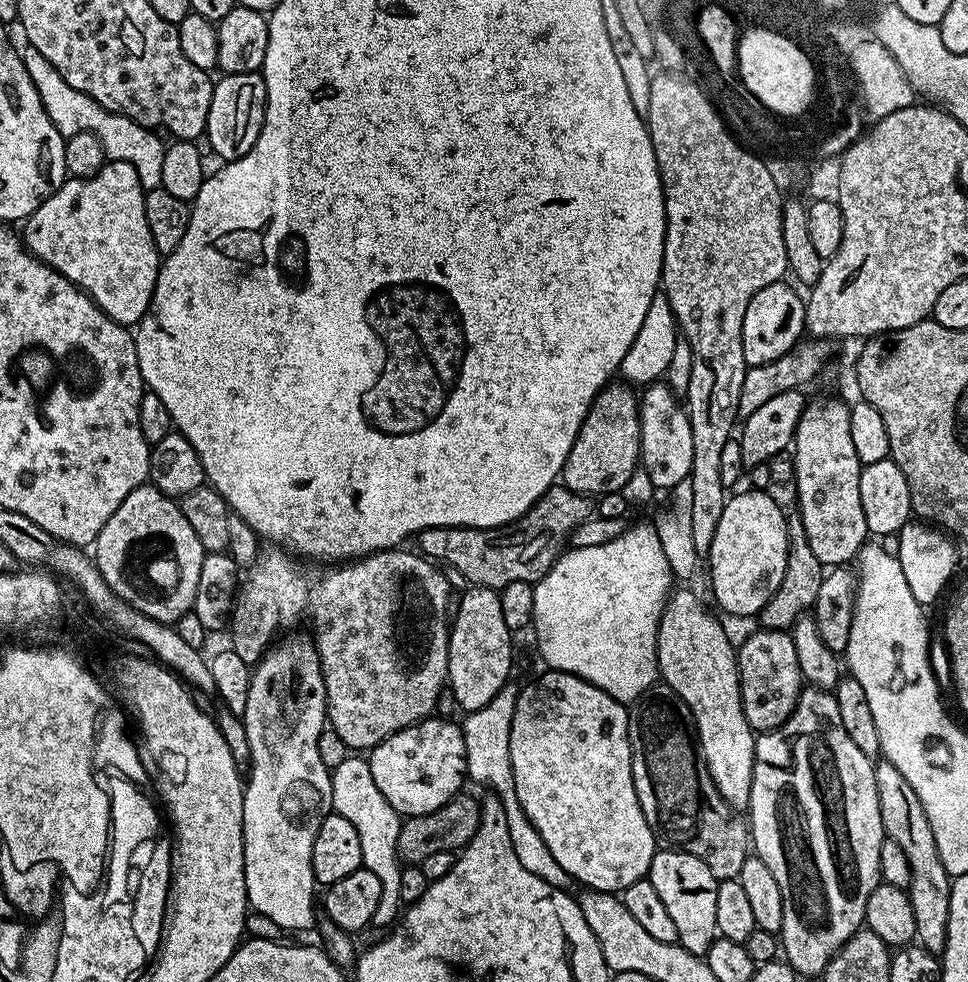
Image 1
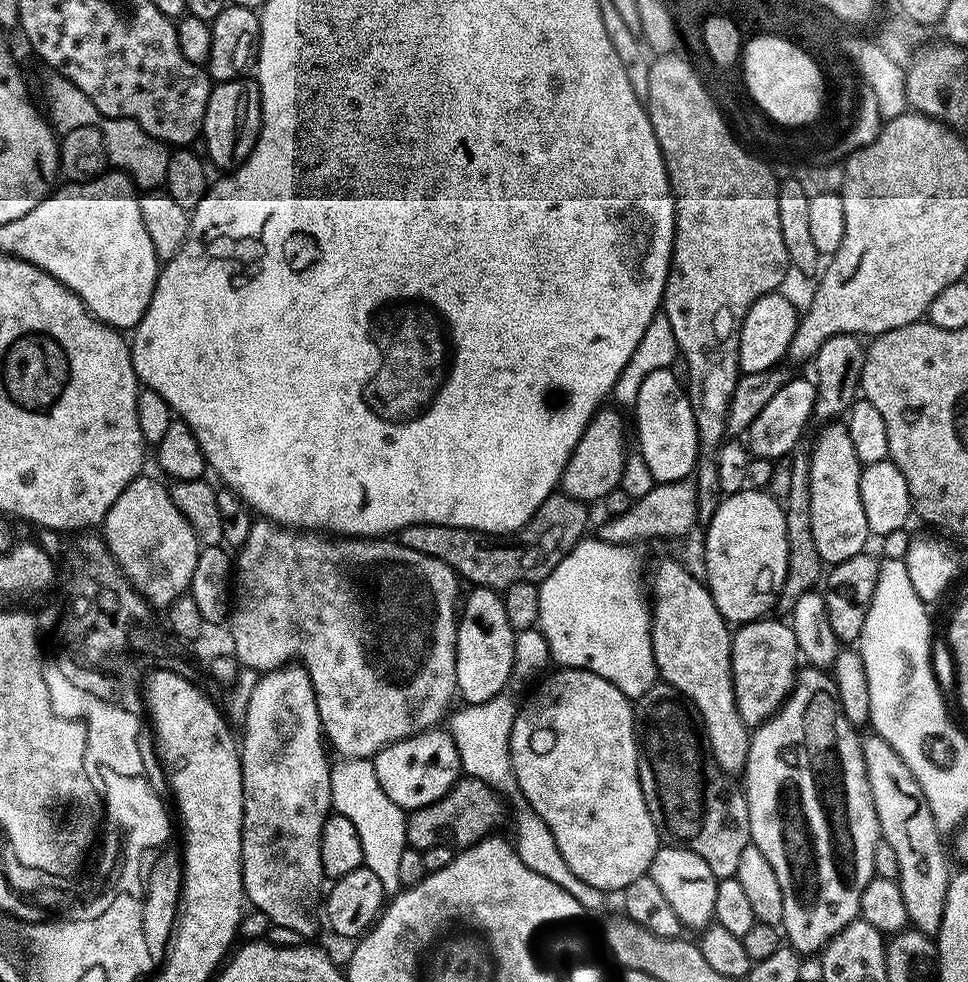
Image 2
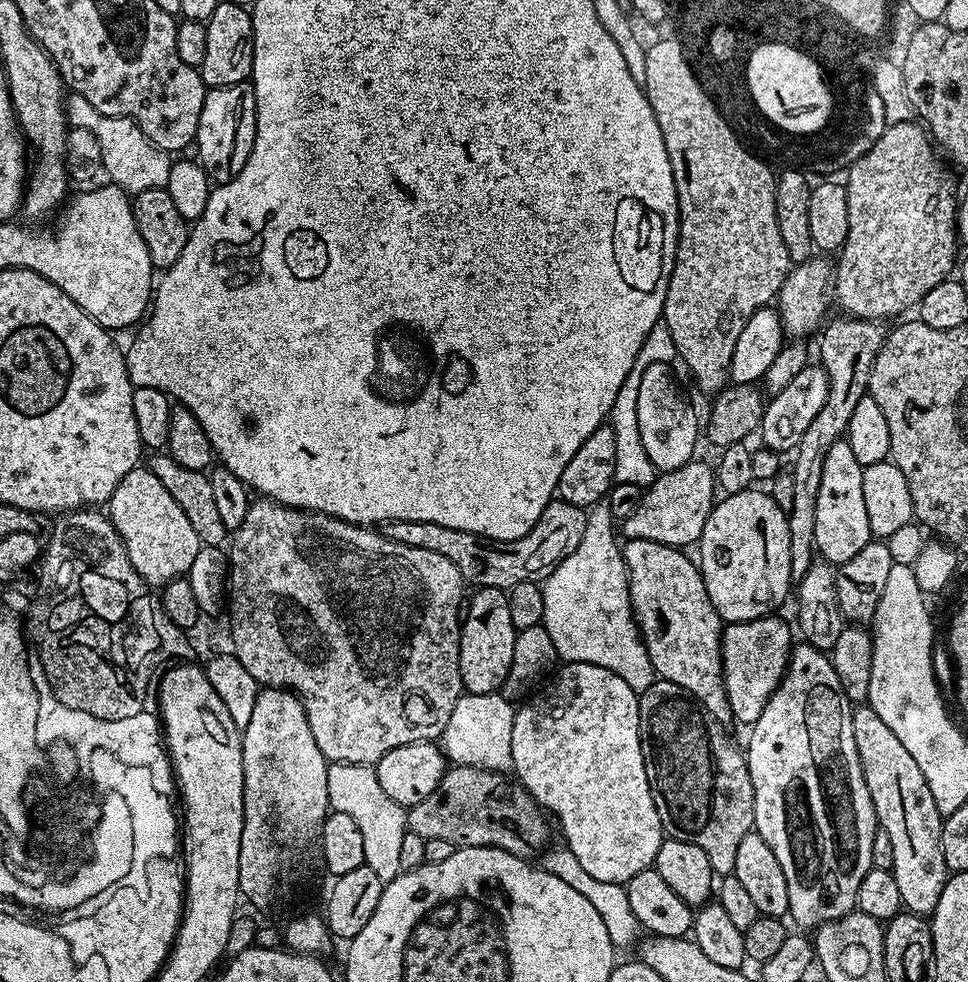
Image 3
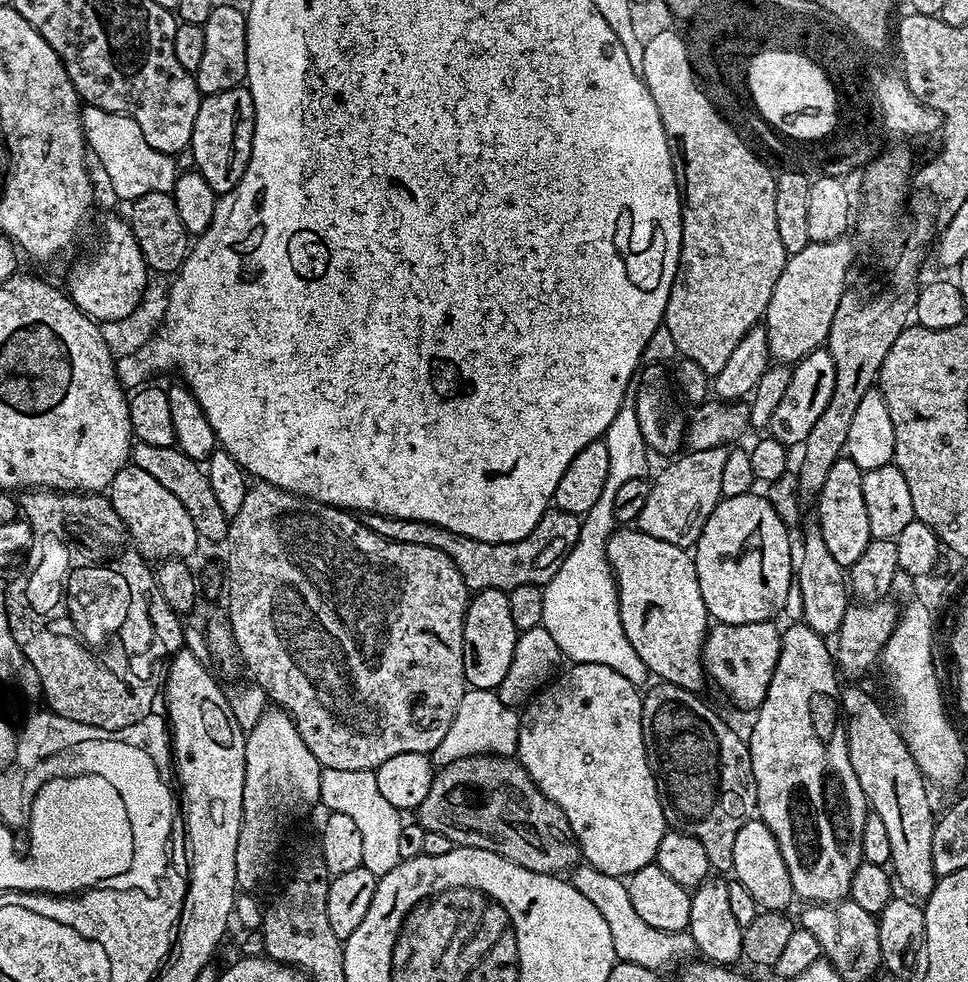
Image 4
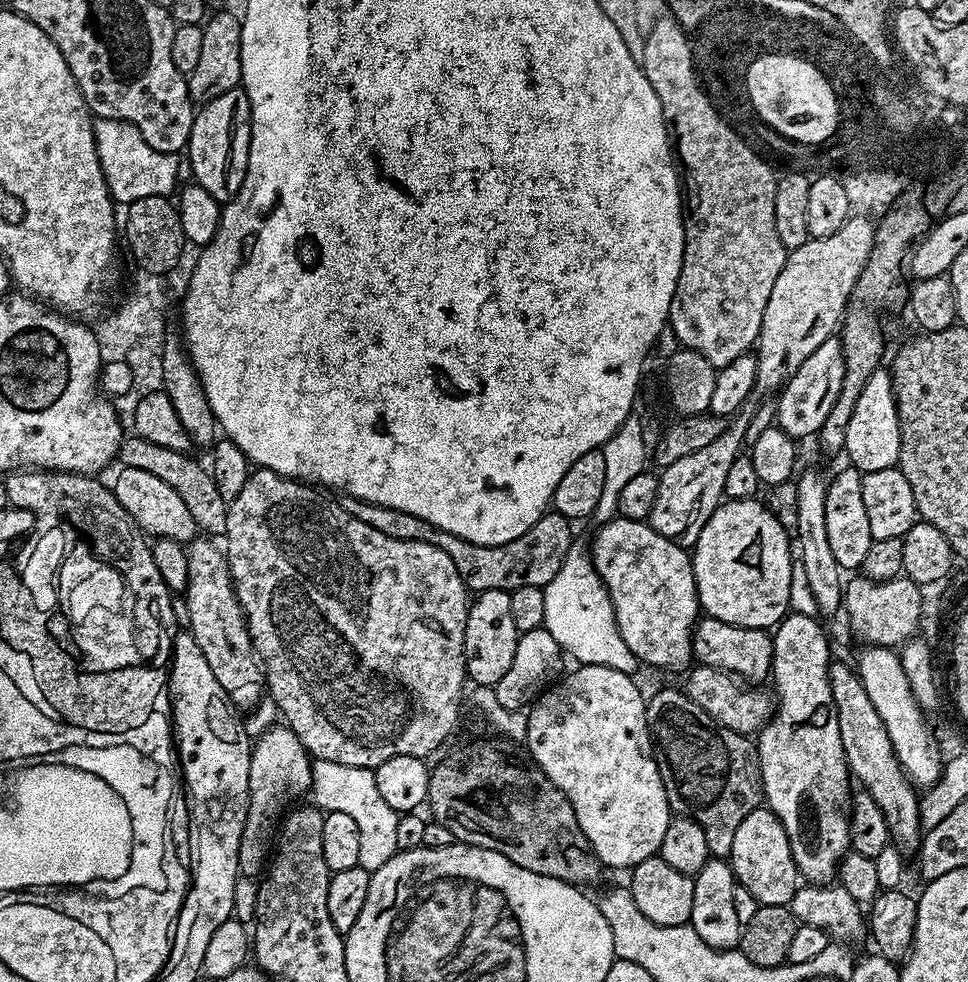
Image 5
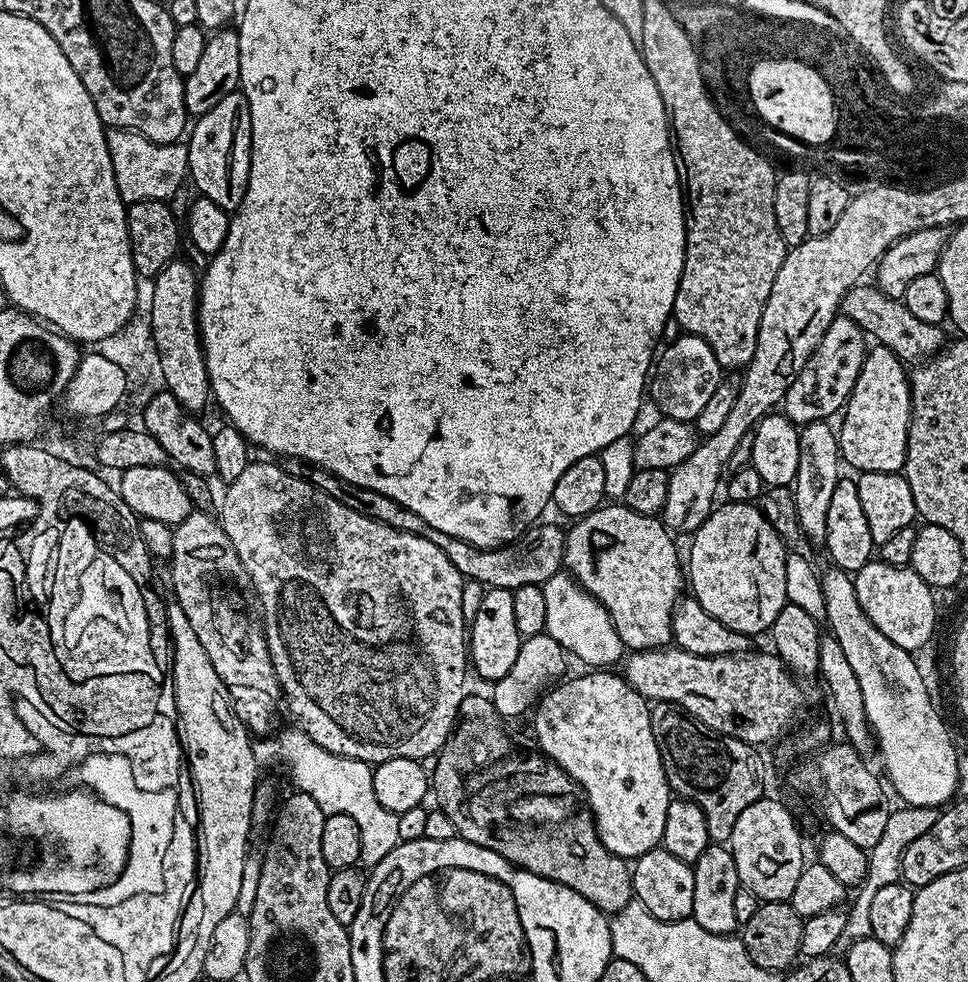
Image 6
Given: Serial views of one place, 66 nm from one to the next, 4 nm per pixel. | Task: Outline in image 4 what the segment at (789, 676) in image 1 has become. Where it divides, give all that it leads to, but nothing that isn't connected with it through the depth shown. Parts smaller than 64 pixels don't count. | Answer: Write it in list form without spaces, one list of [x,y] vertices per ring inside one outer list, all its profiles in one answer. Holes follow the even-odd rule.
[[[763,620],[762,622],[754,622],[753,624],[722,624],[719,622],[713,623],[708,629],[708,634],[704,638],[704,667],[707,675],[716,679],[716,684],[737,704],[740,708],[752,708],[751,710],[759,709],[760,703],[766,698],[766,690],[770,690],[770,678],[774,674],[776,669],[776,663],[778,662],[778,654],[780,653],[780,638],[782,635],[781,629],[775,628],[775,623]]]

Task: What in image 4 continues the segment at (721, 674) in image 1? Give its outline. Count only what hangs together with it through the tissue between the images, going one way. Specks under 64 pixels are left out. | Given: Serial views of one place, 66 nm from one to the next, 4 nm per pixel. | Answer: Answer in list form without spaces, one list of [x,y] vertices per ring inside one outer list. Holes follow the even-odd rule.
[[[624,526],[613,531],[608,538],[608,563],[612,565],[616,577],[620,597],[620,621],[630,646],[638,650],[638,658],[642,658],[649,673],[663,683],[699,693],[704,680],[706,681],[704,638],[708,634],[710,617],[702,598],[702,590],[698,586],[695,559],[685,549],[670,542],[662,542],[662,538],[650,538],[650,534],[635,527]]]

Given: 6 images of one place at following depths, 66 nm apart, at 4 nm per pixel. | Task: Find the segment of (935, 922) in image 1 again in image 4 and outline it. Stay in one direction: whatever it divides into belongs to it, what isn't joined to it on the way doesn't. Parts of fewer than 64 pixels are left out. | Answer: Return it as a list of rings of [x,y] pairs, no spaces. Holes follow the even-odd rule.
[[[848,688],[842,692],[840,705],[850,764],[871,811],[882,819],[889,833],[893,877],[897,885],[902,886],[903,893],[918,900],[927,899],[938,879],[932,858],[936,813],[932,810],[927,781],[914,762],[908,744],[901,738],[897,725],[883,708],[860,688]]]

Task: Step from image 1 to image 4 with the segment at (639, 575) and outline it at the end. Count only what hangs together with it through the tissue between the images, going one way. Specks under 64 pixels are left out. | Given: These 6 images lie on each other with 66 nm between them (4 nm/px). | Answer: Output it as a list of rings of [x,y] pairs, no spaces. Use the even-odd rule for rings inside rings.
[[[597,506],[588,514],[581,519],[576,544],[560,561],[560,569],[552,579],[543,585],[542,625],[557,642],[559,653],[569,656],[569,661],[601,664],[640,686],[644,679],[649,679],[650,673],[624,633],[616,577],[608,563],[608,538],[614,531],[612,510],[608,506]]]

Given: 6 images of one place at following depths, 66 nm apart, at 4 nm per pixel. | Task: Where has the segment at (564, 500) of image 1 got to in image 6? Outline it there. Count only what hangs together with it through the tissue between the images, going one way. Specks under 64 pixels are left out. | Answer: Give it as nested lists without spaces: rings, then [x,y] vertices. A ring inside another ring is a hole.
[[[308,466],[303,469],[302,475],[305,480],[309,480],[314,487],[338,498],[342,506],[350,506],[350,510],[358,510],[358,514],[366,514],[394,530],[402,530],[414,534],[418,538],[426,538],[454,562],[454,566],[464,577],[465,581],[475,582],[480,586],[488,588],[510,588],[515,589],[527,584],[544,585],[552,575],[561,571],[564,559],[564,538],[565,529],[559,528],[556,524],[537,523],[528,529],[524,535],[510,544],[505,544],[503,548],[479,548],[473,544],[468,544],[464,540],[454,538],[443,530],[437,530],[426,522],[426,518],[418,518],[414,510],[406,510],[394,498],[386,498],[386,494],[378,494],[378,490],[370,490],[362,486],[354,486],[354,482],[346,482],[342,478],[332,475],[331,472],[319,466]]]

